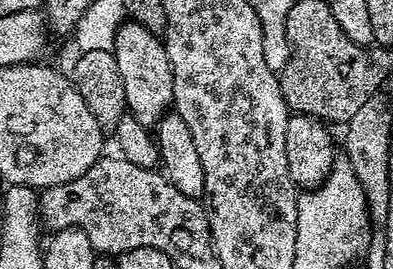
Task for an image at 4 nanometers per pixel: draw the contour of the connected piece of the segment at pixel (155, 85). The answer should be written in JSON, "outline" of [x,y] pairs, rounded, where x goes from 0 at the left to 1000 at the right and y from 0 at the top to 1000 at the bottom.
{"outline":[[[321,74],[293,130],[285,182],[313,279],[318,401],[354,457],[389,472],[433,416],[440,387],[440,253],[425,219],[417,149],[354,86]]]}

